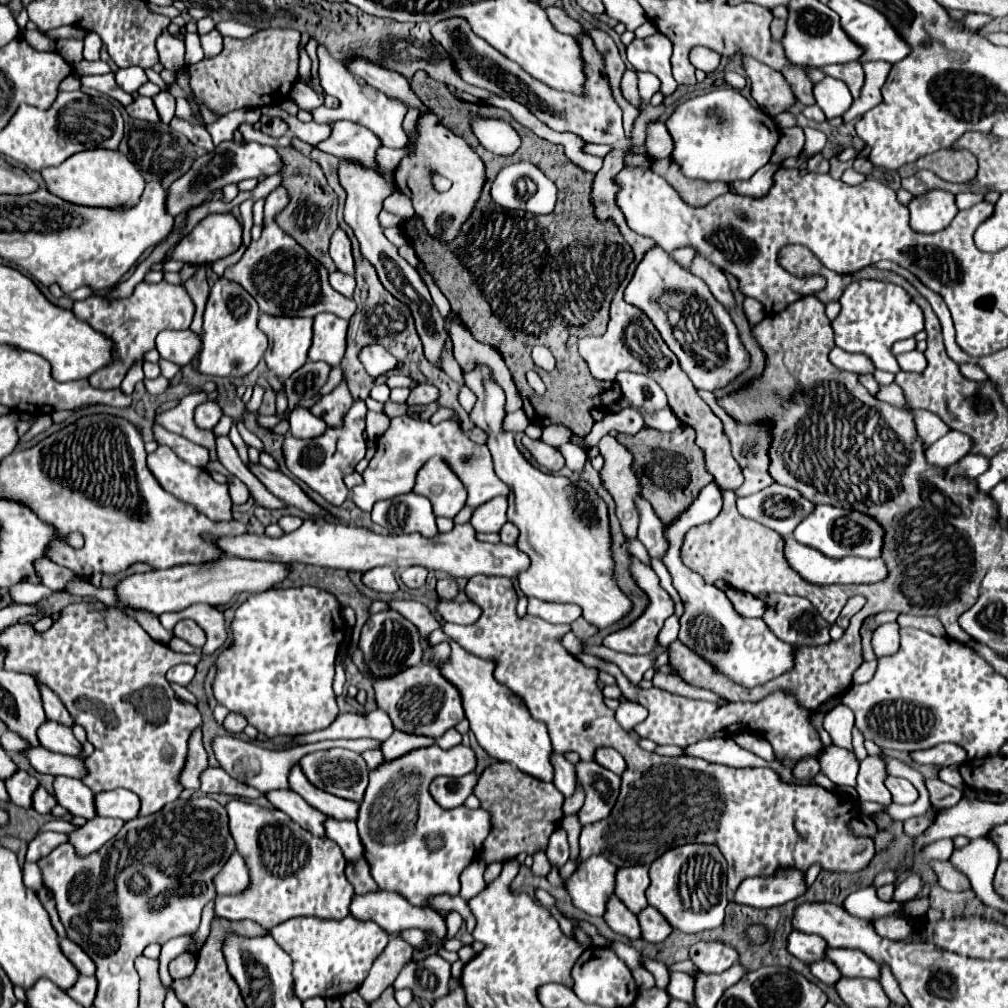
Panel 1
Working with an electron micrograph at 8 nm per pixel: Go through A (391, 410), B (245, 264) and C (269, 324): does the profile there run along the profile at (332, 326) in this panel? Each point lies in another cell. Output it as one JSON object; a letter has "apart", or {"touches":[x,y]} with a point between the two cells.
{"A":"apart","B":{"touches":[333,314]},"C":{"touches":[311,339]}}

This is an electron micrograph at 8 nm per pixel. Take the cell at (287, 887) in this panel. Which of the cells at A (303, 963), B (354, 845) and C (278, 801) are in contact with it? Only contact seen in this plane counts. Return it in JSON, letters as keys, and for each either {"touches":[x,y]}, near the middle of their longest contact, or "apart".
{"A":{"touches":[311,915]},"B":{"touches":[337,846]},"C":{"touches":[298,823]}}

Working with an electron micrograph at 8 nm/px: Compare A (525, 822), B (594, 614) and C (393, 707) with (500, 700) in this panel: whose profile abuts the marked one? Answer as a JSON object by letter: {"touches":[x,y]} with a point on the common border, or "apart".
{"A":{"touches":[524,771]},"B":"apart","C":{"touches":[454,687]}}

